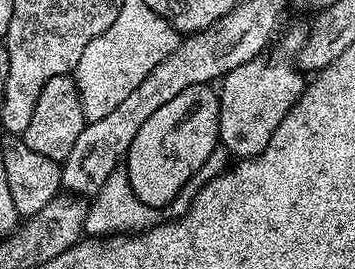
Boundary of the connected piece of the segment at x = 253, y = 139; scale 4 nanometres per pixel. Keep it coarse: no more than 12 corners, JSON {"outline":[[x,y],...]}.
{"outline":[[279,53],[220,81],[217,135],[230,157],[258,156],[305,93]]}

